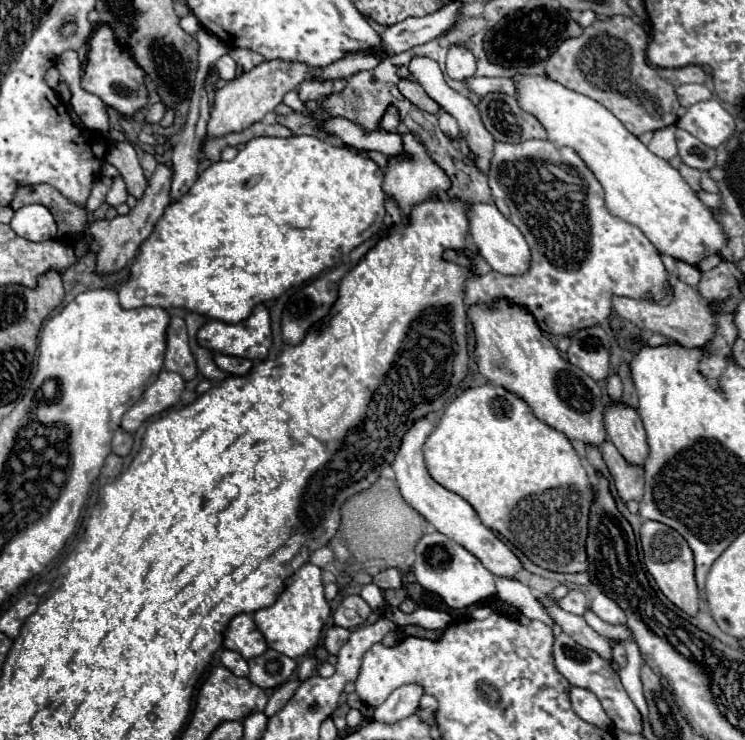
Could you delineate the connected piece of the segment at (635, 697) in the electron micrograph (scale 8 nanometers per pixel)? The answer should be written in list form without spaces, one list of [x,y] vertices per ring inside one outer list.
[[[617,641],[617,643],[621,643],[621,645],[627,649],[627,653],[631,655],[629,667],[619,671],[621,681],[623,681],[623,687],[625,687],[625,691],[629,693],[631,701],[641,709],[643,717],[647,717],[647,703],[645,703],[645,699],[643,699],[641,679],[639,679],[639,669],[643,667],[643,659],[639,657],[639,649],[637,649],[637,645],[635,645],[633,641]]]

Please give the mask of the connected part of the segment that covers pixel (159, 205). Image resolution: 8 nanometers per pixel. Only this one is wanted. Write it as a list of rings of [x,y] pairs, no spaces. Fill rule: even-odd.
[[[167,163],[157,165],[155,173],[151,175],[149,183],[147,183],[145,193],[141,195],[141,199],[137,199],[137,205],[131,207],[131,211],[127,215],[117,215],[111,221],[101,219],[101,221],[95,221],[93,227],[89,227],[89,233],[93,233],[93,241],[97,243],[97,265],[95,265],[97,275],[117,273],[135,257],[139,245],[151,235],[155,221],[163,215],[163,209],[169,205],[171,177],[173,177],[173,169]]]

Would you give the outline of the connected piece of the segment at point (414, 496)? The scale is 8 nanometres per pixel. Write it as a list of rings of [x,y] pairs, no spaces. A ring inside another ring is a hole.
[[[421,417],[409,427],[409,431],[401,439],[401,447],[399,447],[391,467],[395,471],[395,481],[399,485],[403,499],[409,505],[413,505],[413,509],[417,509],[439,533],[445,533],[449,539],[457,541],[461,547],[469,549],[469,553],[473,553],[493,575],[515,577],[515,573],[521,571],[523,567],[521,567],[519,559],[511,553],[511,549],[501,539],[497,539],[489,527],[485,527],[481,523],[479,515],[473,511],[473,507],[463,497],[447,491],[427,473],[427,467],[423,461],[423,445],[433,429],[435,429],[435,425],[427,417]]]

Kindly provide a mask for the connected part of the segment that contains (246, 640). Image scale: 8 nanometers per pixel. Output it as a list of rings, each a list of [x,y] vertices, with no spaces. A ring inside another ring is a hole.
[[[245,613],[229,621],[227,629],[223,631],[223,647],[237,651],[243,659],[253,659],[267,651],[267,643],[261,631],[255,627],[251,615]]]

